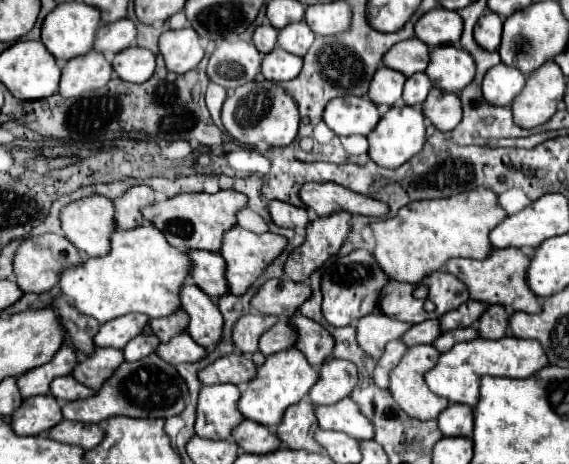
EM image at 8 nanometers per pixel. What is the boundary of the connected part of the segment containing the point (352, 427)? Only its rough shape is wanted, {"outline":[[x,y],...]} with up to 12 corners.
{"outline":[[350,398],[314,406],[320,428],[358,440],[374,436]]}

